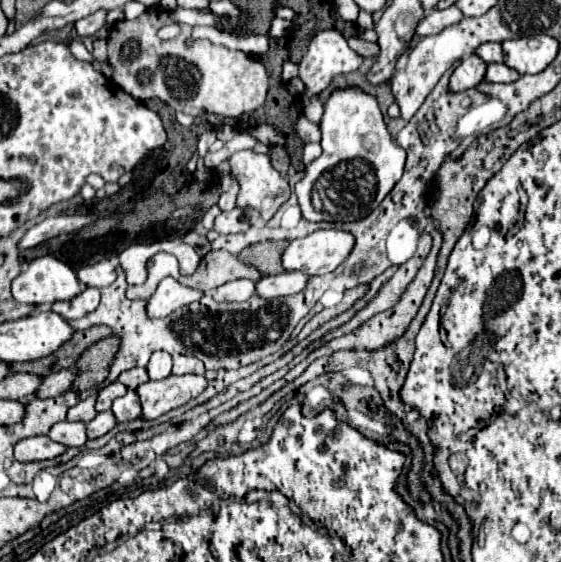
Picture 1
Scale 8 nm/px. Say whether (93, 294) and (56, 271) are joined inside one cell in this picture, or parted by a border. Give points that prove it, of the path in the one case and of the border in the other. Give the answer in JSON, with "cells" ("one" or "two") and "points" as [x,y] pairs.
{"cells":"two","points":[[53,305],[59,301],[72,300],[72,298],[75,298],[76,296],[78,296],[78,294],[81,294],[85,290],[85,287]]}

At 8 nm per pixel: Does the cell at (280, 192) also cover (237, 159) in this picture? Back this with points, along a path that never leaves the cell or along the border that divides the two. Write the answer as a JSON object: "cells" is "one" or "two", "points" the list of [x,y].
{"cells":"one","points":[[273,184],[256,170]]}

